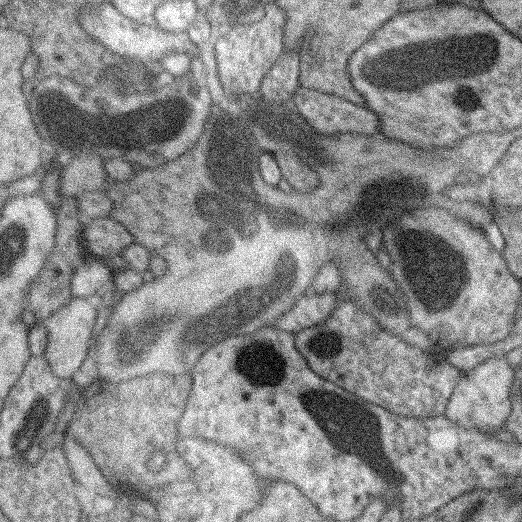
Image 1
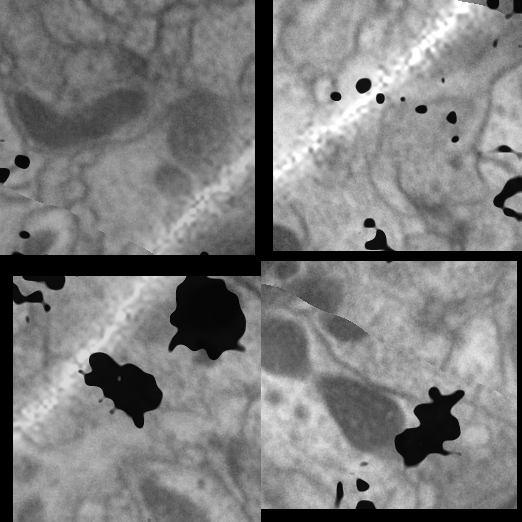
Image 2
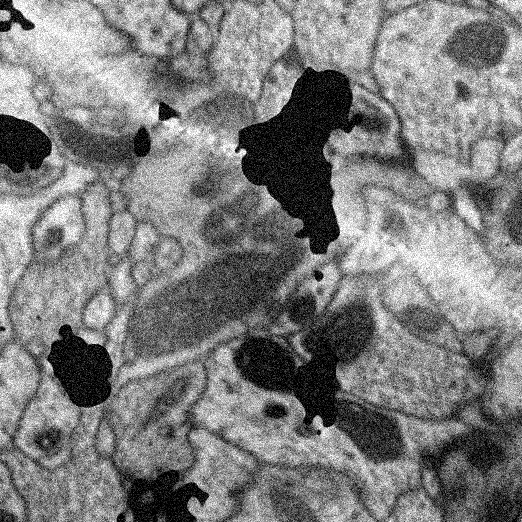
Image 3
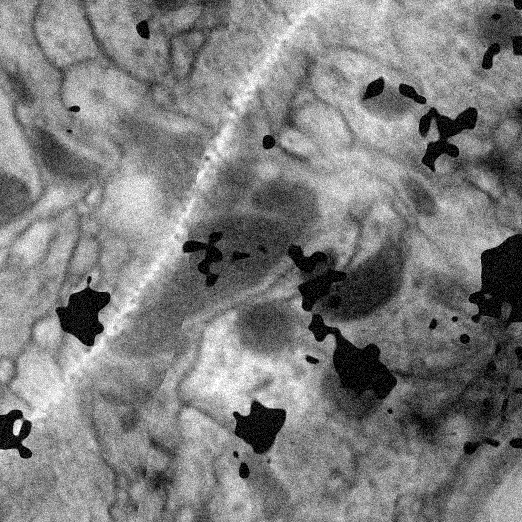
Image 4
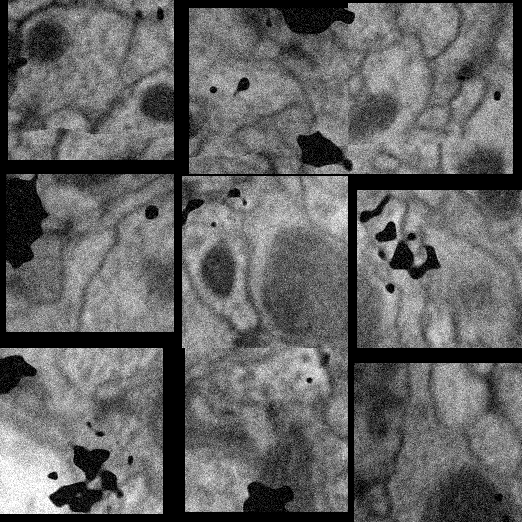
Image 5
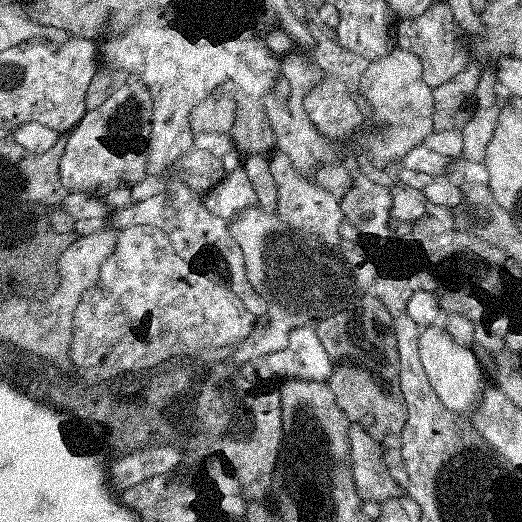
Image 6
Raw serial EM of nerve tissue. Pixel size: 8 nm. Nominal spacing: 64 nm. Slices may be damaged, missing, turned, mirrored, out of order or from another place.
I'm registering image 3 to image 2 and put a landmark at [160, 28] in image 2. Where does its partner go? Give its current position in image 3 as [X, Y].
[190, 30]

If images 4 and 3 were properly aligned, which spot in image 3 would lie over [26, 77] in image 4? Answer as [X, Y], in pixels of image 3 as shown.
[55, 79]

